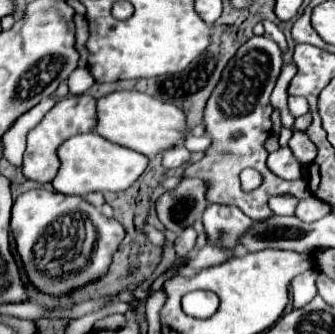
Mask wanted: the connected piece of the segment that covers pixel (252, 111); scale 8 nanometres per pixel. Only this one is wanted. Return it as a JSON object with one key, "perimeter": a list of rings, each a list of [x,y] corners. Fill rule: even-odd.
{"perimeter":[[[252,36],[246,44],[238,48],[236,56],[226,66],[222,80],[218,82],[204,110],[204,126],[214,142],[206,150],[200,162],[190,164],[184,170],[186,178],[202,178],[208,182],[208,192],[206,192],[208,202],[234,204],[242,208],[256,222],[264,222],[272,216],[272,210],[268,208],[268,200],[272,196],[282,196],[282,194],[292,194],[298,198],[310,196],[310,190],[306,190],[304,180],[294,180],[294,182],[282,180],[276,174],[272,174],[266,166],[268,152],[264,150],[264,142],[272,132],[270,92],[280,74],[280,68],[282,68],[282,50],[270,38]],[[244,168],[256,168],[264,176],[264,184],[258,190],[244,192],[240,188],[240,172]]]}

